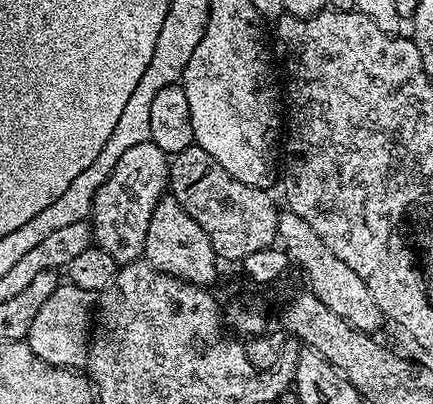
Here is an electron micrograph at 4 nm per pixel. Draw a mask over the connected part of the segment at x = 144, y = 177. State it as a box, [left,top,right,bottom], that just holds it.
[91,141,170,266]

